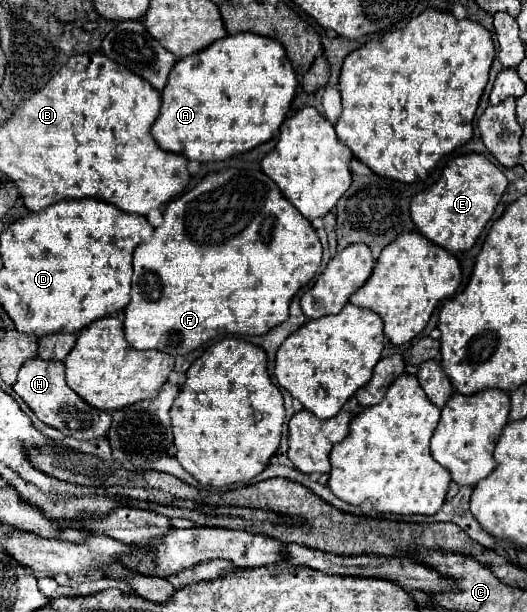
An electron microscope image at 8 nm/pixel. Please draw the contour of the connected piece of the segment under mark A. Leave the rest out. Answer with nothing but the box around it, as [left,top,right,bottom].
[152,32,298,162]

